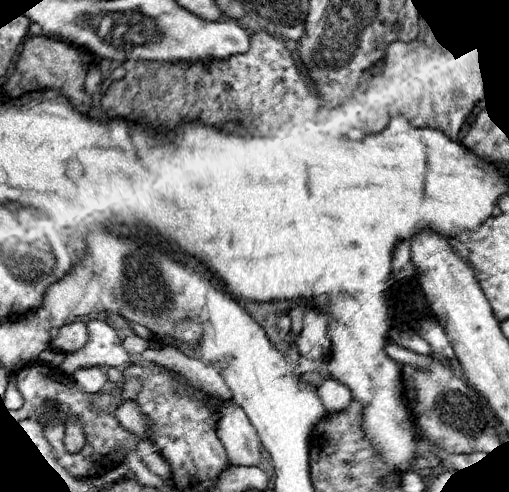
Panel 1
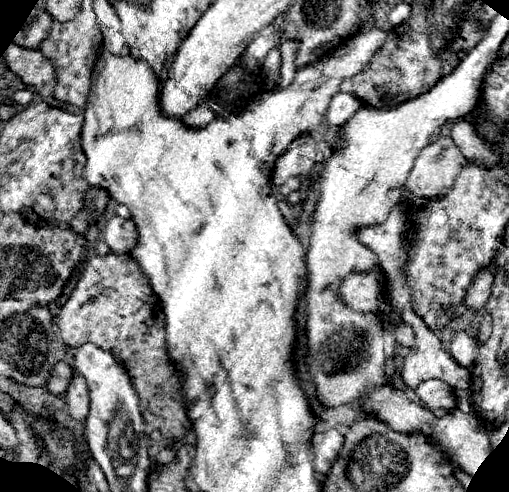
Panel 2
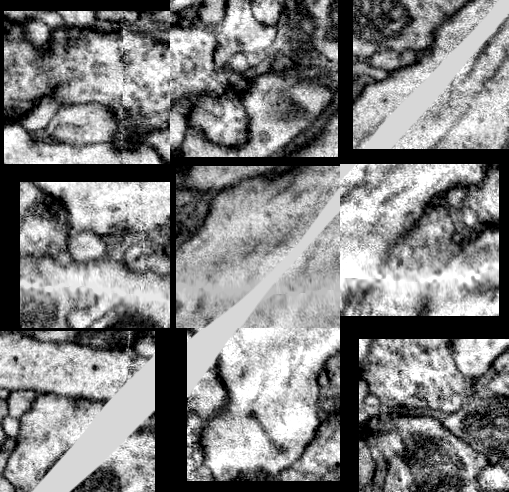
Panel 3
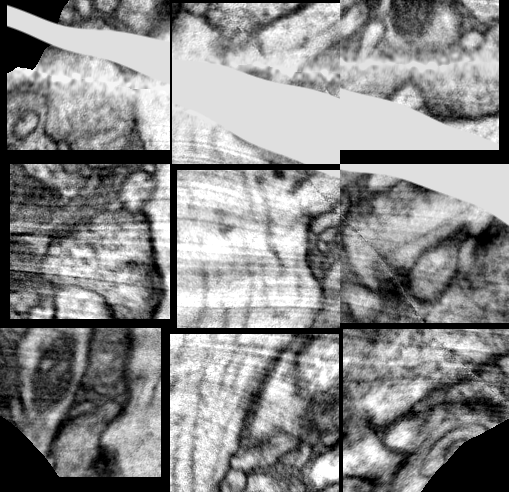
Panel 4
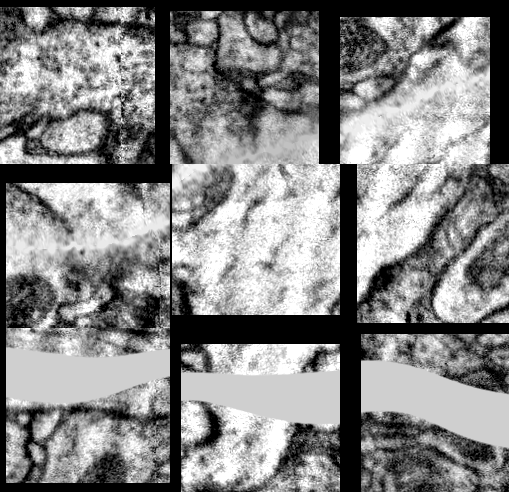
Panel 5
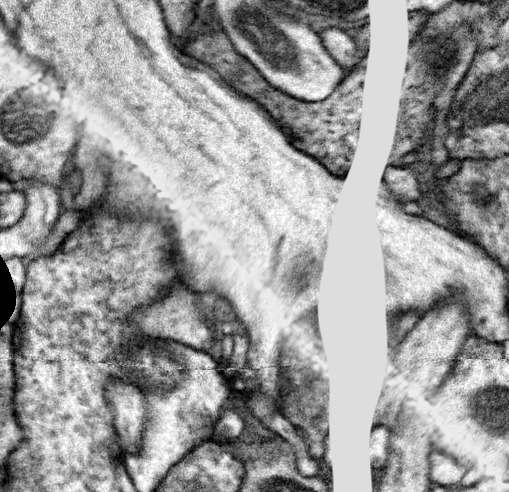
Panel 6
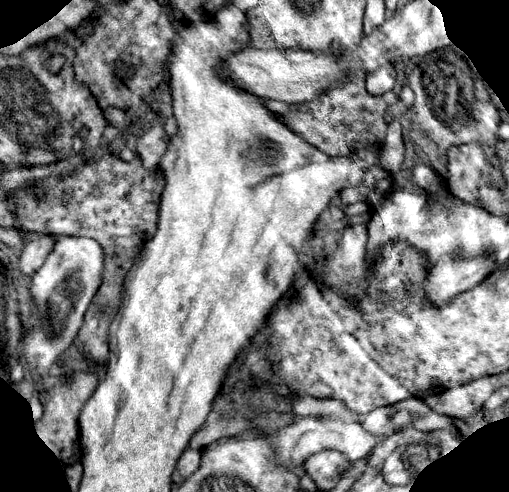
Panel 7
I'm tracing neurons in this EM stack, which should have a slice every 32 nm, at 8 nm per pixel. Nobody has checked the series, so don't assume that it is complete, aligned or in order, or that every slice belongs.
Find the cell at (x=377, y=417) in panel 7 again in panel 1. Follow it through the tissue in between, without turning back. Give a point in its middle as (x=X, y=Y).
(x=90, y=378)

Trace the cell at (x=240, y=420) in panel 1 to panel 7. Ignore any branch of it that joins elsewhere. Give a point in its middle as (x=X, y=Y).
(x=449, y=277)

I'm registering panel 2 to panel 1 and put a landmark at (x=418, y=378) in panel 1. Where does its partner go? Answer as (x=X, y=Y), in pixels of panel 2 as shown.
(x=304, y=49)

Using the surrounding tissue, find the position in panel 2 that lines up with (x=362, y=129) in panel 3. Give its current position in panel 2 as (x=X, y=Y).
(x=282, y=390)

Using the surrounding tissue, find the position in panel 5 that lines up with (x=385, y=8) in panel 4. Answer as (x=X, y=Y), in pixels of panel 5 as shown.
(x=49, y=320)

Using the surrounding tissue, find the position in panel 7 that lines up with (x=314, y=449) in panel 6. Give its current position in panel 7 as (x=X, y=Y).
(x=391, y=100)

